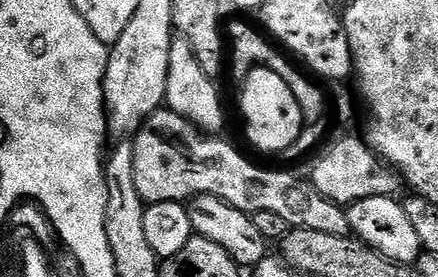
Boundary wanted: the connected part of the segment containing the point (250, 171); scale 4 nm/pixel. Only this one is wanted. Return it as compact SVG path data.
M161 107L152 117L144 122L131 142L134 151L134 183L138 186L138 195L142 195L145 206L154 203L178 201L187 203L193 197L217 197L230 207L238 207L246 214L258 211L274 211L293 229L322 231L326 235L349 236L352 228L348 222L348 210L345 206L328 201L307 180L299 181L292 173L283 173L280 169L259 169L252 161L247 161L232 145L227 145L216 135L205 135L196 126L191 125L173 113L167 107Z

